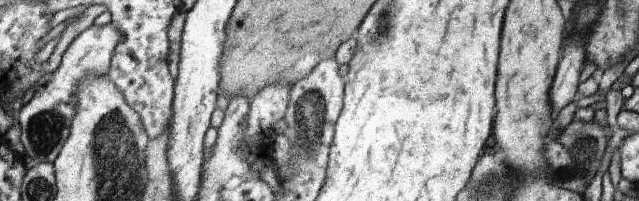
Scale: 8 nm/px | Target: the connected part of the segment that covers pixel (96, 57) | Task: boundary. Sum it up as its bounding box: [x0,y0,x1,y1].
[16,23,120,164]

